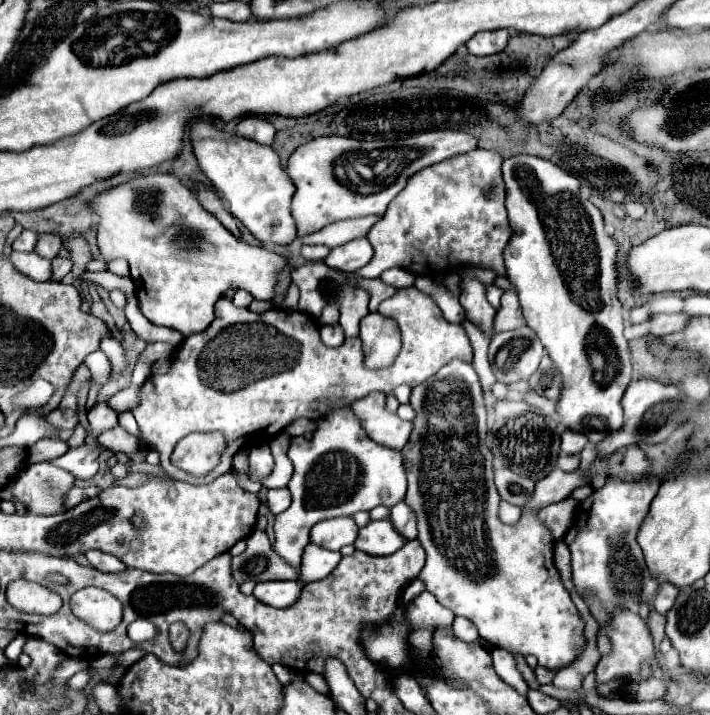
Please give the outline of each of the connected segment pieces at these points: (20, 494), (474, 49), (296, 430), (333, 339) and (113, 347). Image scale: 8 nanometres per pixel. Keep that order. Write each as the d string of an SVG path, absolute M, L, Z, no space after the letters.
M34 463L24 467L12 489L14 495L34 515L56 515L64 511L64 493L72 487L74 477L50 463Z
M506 29L480 31L466 43L466 47L472 55L492 55L492 53L502 51L506 47L506 41L508 41Z
M300 419L300 421L294 421L290 427L286 427L286 431L290 435L306 435L306 433L312 433L316 429L316 423L314 421L308 421L308 419Z
M338 323L336 325L328 325L328 327L320 327L320 335L322 335L324 345L328 345L328 347L338 347L346 339L344 331L342 331L342 327Z
M112 335L104 337L100 341L100 349L108 355L108 359L110 359L110 363L112 363L114 369L124 369L126 367L124 351L122 351L122 345L120 345L120 341L116 337L112 337Z

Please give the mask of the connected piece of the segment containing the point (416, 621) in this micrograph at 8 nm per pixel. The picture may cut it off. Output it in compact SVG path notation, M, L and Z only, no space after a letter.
M428 591L418 595L406 609L406 621L410 629L416 627L430 627L432 631L438 627L448 627L454 621L454 615L450 609L444 609L436 597Z

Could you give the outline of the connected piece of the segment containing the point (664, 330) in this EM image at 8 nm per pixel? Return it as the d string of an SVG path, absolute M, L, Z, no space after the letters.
M672 313L672 315L654 315L650 319L650 333L664 337L670 333L678 333L680 329L684 329L684 325L688 325L690 315L688 313Z

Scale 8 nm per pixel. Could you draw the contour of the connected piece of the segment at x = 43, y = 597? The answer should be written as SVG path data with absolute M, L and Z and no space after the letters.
M19 579L9 583L6 590L8 603L22 613L38 613L38 615L52 615L62 605L61 597L37 583Z

